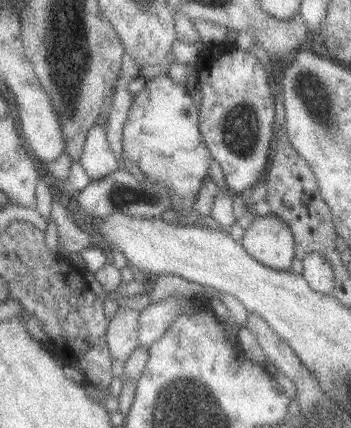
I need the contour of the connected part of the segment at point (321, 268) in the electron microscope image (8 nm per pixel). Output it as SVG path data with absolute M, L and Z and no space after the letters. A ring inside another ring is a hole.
M309 253L302 261L302 278L315 293L323 295L333 291L335 277L332 267L325 261L324 257L317 253Z

